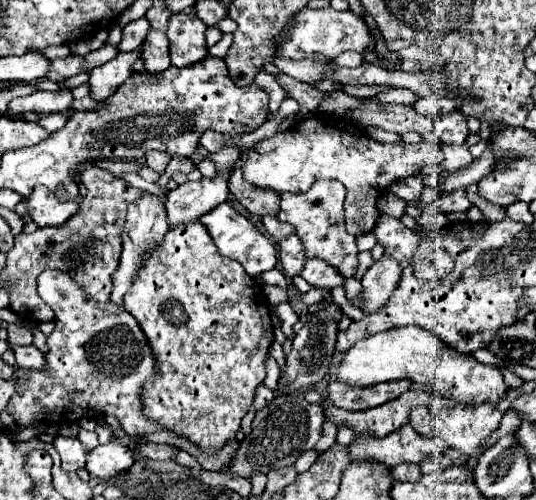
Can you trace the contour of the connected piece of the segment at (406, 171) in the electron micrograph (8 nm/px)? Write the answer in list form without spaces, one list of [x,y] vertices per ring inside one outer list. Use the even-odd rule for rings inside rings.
[[[297,124],[287,132],[279,132],[273,138],[257,142],[253,150],[249,150],[249,156],[243,162],[241,170],[249,184],[265,190],[275,190],[277,194],[305,192],[315,184],[315,180],[343,182],[347,188],[345,226],[349,234],[361,236],[375,226],[379,218],[377,198],[393,180],[409,178],[423,166],[443,164],[444,160],[443,151],[436,144],[381,144],[367,138],[367,134],[359,128],[339,128],[337,124]]]

